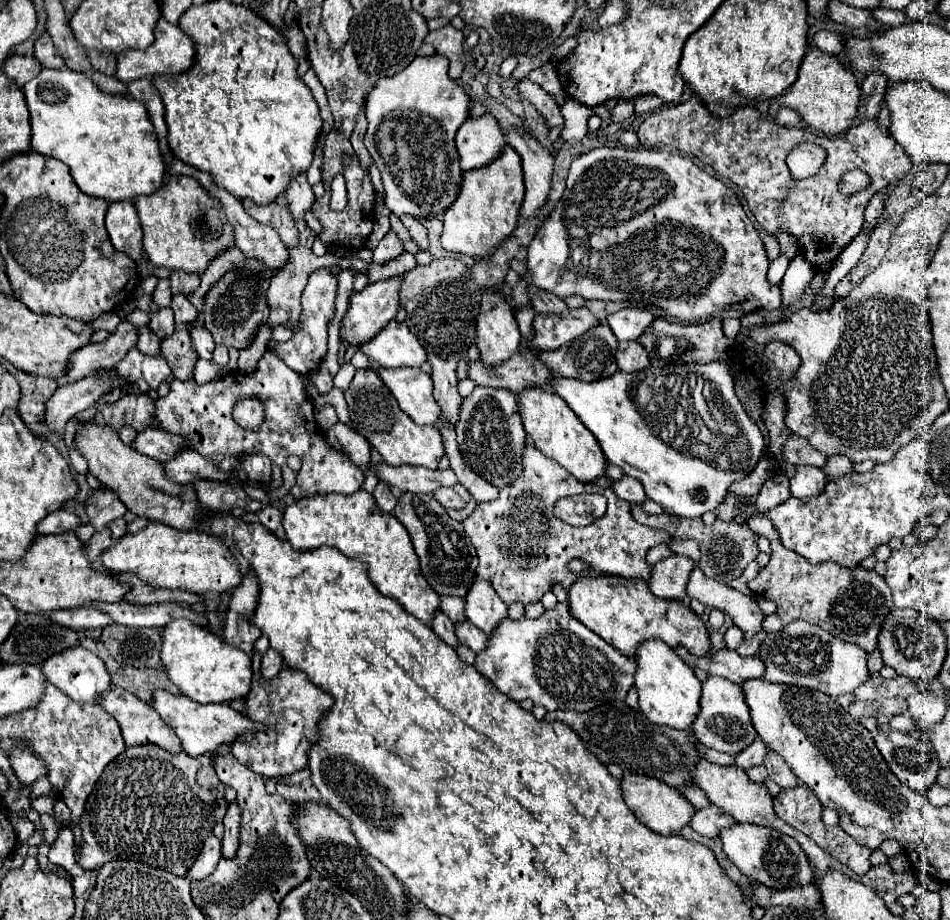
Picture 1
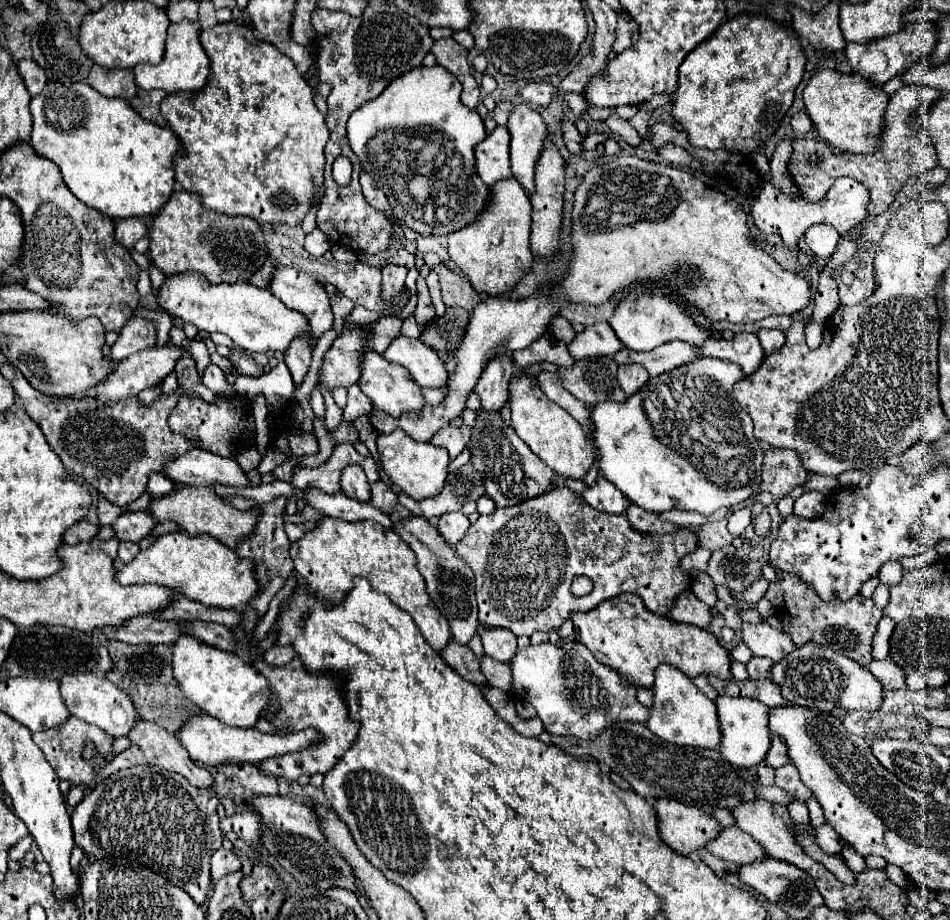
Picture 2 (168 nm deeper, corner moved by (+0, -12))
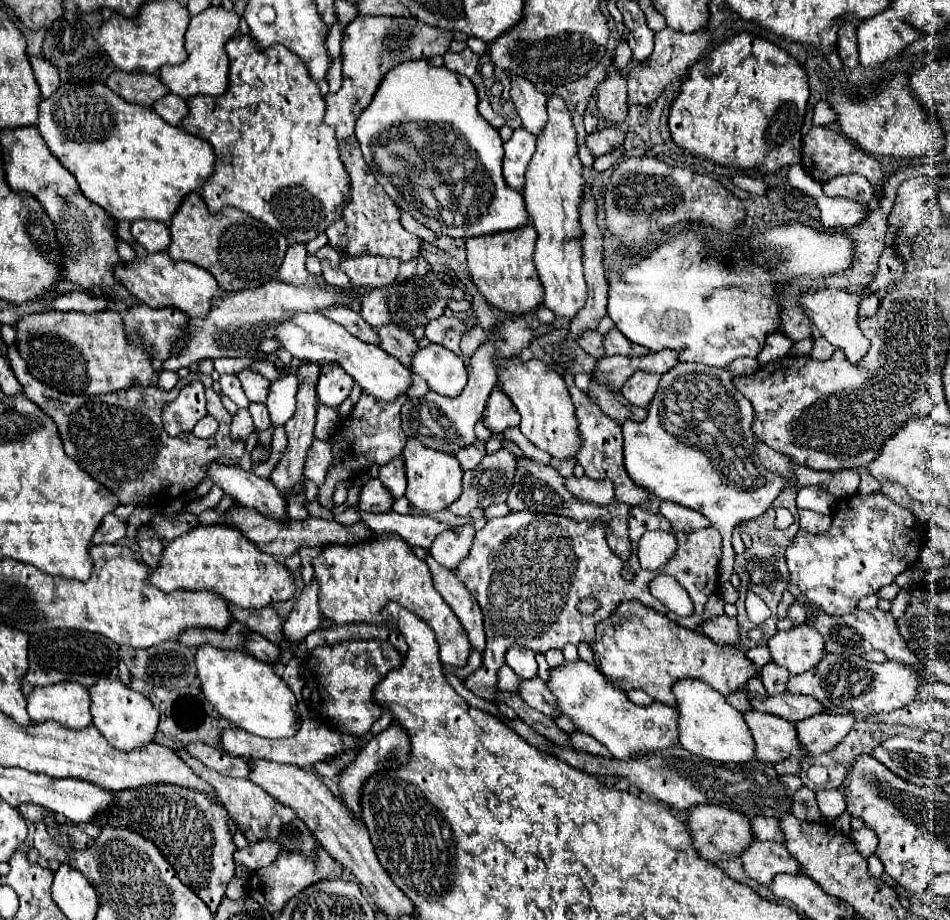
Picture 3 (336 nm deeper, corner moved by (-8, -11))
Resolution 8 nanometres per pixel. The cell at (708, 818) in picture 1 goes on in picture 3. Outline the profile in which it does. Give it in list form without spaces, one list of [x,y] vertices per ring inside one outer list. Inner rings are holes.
[[[759,841],[753,843],[739,855],[745,873],[761,885],[769,885],[777,873],[799,873],[799,863],[787,853],[785,845],[777,841]]]

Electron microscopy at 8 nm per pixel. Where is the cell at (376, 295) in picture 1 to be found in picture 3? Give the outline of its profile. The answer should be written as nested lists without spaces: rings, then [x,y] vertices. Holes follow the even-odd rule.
[[[323,365],[319,383],[317,383],[317,397],[327,407],[339,407],[351,393],[355,381],[339,369],[339,365]]]

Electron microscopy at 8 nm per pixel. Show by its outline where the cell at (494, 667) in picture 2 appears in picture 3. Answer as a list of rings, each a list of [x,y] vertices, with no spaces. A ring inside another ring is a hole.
[[[531,677],[527,681],[519,681],[517,693],[529,707],[545,713],[547,717],[559,715],[559,711],[555,709],[555,697],[549,693],[549,689],[545,687],[545,681],[541,677]]]

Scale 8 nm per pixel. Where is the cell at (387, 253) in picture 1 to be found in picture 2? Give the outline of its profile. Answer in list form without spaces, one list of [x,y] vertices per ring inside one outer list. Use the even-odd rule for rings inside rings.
[[[383,266],[383,282],[381,282],[381,300],[391,302],[403,288],[405,288],[405,276],[407,268],[403,266]]]

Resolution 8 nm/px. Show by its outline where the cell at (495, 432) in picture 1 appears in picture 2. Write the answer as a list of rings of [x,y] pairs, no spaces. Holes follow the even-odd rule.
[[[483,410],[477,412],[477,426],[473,428],[469,450],[471,464],[485,476],[487,496],[495,502],[497,508],[507,508],[537,498],[557,484],[555,470],[543,464],[515,434],[515,430],[503,424],[499,414],[487,414]]]

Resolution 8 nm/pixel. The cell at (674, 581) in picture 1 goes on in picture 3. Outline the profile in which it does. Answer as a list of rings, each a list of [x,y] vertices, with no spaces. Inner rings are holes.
[[[719,615],[719,617],[713,617],[709,621],[703,621],[701,631],[719,645],[725,645],[725,643],[737,645],[737,639],[739,639],[737,619],[727,617],[727,615]]]

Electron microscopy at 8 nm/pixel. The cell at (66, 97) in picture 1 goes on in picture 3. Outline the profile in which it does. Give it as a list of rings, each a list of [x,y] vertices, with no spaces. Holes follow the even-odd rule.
[[[63,83],[49,99],[39,103],[37,129],[51,153],[63,163],[67,171],[73,173],[73,177],[77,177],[83,195],[101,205],[117,221],[133,223],[137,219],[153,219],[169,223],[183,197],[191,191],[199,191],[209,173],[213,173],[215,155],[207,141],[183,131],[181,127],[171,127],[159,115],[155,115],[151,107],[123,101],[103,83]]]

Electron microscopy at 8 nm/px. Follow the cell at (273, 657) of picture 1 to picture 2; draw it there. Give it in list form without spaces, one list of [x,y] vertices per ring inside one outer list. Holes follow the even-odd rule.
[[[275,644],[273,648],[265,650],[263,660],[269,662],[269,664],[273,664],[273,666],[285,666],[287,662],[293,660],[293,656],[295,656],[295,650],[293,650],[291,644],[287,644],[287,646],[279,646],[279,644]]]

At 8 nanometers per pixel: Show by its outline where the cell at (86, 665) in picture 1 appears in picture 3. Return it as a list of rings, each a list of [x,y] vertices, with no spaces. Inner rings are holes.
[[[103,677],[99,679],[91,689],[91,715],[93,715],[93,725],[103,733],[103,737],[117,749],[135,749],[153,739],[157,733],[157,723],[159,723],[159,711],[151,705],[151,701],[125,687],[119,679],[109,679]]]

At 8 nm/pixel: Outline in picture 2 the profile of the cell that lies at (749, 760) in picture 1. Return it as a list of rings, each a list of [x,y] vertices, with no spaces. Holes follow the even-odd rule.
[[[773,734],[773,744],[771,744],[771,750],[769,750],[767,758],[765,758],[765,764],[773,766],[773,768],[779,768],[779,766],[785,766],[787,762],[789,762],[787,744],[779,734]]]

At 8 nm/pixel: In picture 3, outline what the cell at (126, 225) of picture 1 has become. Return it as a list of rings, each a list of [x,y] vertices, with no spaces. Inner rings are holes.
[[[147,219],[135,221],[131,223],[131,233],[147,249],[147,253],[165,251],[171,241],[167,225],[161,221],[147,221]]]

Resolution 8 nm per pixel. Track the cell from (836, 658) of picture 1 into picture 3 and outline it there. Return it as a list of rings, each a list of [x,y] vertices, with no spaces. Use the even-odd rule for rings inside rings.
[[[825,653],[823,661],[809,669],[807,673],[791,675],[787,689],[791,693],[803,693],[815,697],[825,709],[845,709],[849,713],[889,713],[907,705],[917,695],[919,679],[909,665],[885,661],[885,663],[871,663],[863,657],[851,655],[843,657],[839,653]]]

